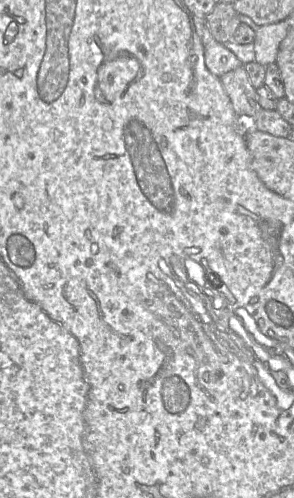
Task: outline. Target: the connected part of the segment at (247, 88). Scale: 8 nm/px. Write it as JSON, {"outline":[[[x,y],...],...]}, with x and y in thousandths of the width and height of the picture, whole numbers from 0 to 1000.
{"outline":[[[830,131],[765,147],[748,159],[816,237],[864,237],[895,219],[874,179],[854,169]]]}

